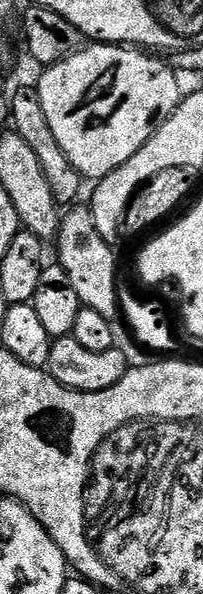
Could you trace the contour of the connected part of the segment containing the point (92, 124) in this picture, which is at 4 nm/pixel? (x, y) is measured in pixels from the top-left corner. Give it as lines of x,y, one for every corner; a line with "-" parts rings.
91,42
69,58
42,69
43,77
37,83
41,110
45,110
49,130
53,130
53,138
57,138
61,150
65,150
65,158
73,162
84,181
104,180
117,170
117,166
125,166
125,162
129,162
129,158
149,142
155,129
168,120
178,106
180,77
170,63
162,64
155,56
158,55
131,46

